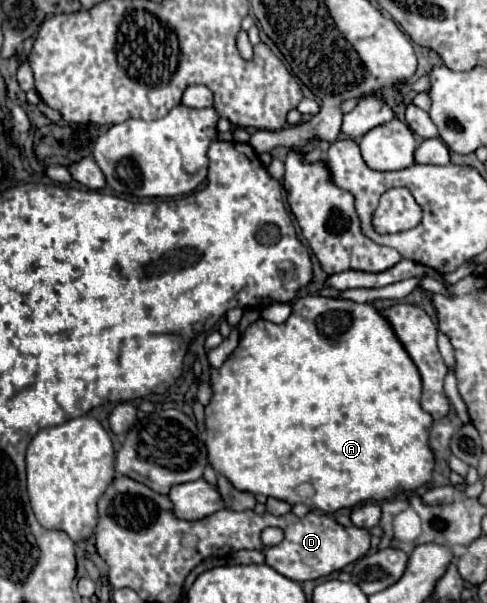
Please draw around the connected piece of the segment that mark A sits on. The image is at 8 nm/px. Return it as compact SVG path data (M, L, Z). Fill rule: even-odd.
M323 296L297 298L293 302L293 314L289 316L287 322L273 324L267 320L257 320L243 332L237 350L227 358L227 362L219 370L211 368L211 388L213 388L213 398L209 406L205 408L209 462L215 468L215 472L229 478L237 490L273 496L289 504L303 502L311 508L317 508L329 514L339 508L353 508L367 500L373 500L373 502L389 500L403 490L405 492L415 490L431 480L431 474L435 468L435 456L429 448L429 430L431 430L433 418L429 412L421 408L421 374L415 362L411 360L411 356L407 354L407 350L403 348L403 344L399 342L399 338L395 336L395 330L389 324L389 320L373 304L357 304L353 300L323 298ZM303 482L313 486L315 490L313 496L303 498L299 496L299 492L287 492L297 488Z

